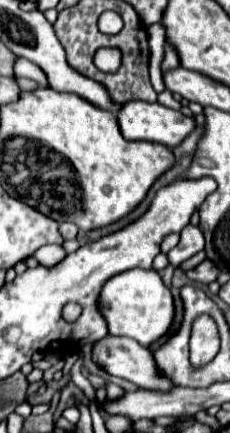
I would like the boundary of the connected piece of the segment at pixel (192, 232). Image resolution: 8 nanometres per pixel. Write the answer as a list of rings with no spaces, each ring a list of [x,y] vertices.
[[[187,224],[183,228],[183,232],[181,232],[181,242],[171,252],[167,252],[169,264],[173,268],[177,268],[185,260],[189,260],[193,254],[197,254],[199,250],[203,250],[203,246],[205,246],[205,240],[203,240],[201,230],[197,226],[193,226],[193,224]]]

